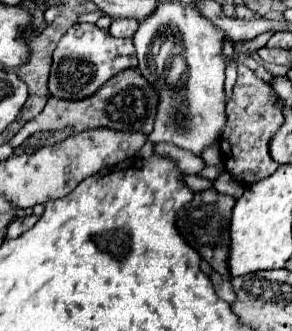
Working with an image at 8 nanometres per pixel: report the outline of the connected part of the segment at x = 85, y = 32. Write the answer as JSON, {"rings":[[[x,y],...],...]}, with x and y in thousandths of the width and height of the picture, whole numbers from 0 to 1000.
{"rings":[[[264,69],[209,112],[182,154],[168,275],[182,293],[223,305],[298,299],[325,287],[332,269],[366,251],[366,239],[442,202],[469,202],[469,166],[449,118],[394,118],[318,69]]]}

